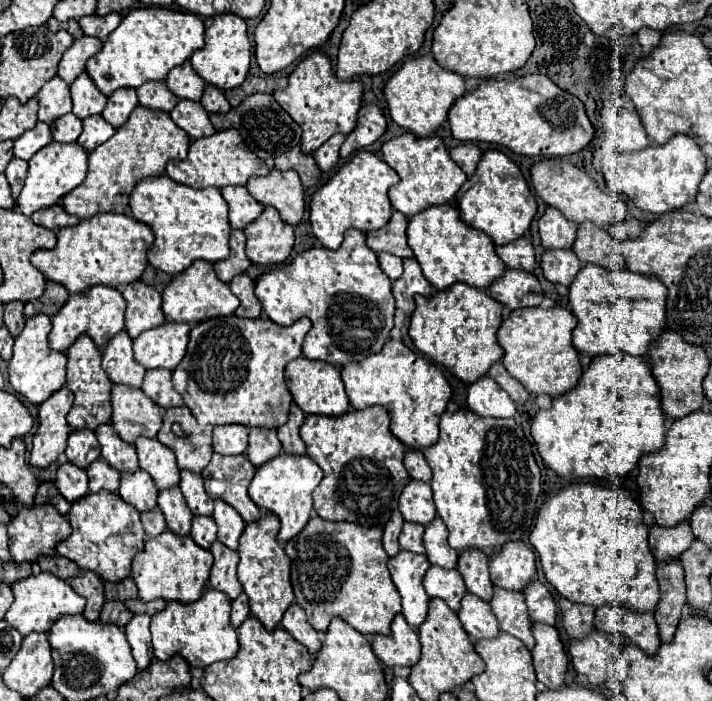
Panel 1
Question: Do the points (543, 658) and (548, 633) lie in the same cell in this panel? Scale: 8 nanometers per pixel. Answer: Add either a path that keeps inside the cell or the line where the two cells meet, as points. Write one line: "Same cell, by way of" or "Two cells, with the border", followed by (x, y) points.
Same cell, by way of (543, 646)

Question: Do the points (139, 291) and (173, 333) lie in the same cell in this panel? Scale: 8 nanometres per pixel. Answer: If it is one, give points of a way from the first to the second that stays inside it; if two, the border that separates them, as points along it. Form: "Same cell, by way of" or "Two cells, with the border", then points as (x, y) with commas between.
Two cells, with the border (133, 339), (137, 339), (137, 337), (141, 335), (142, 332), (150, 331), (151, 329), (161, 327), (165, 320)

